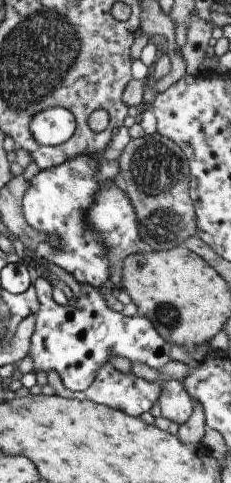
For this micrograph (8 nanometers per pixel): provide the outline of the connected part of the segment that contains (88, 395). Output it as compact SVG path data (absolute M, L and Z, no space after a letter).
M109 362L101 365L99 372L96 373L94 380L89 384L89 387L82 392L72 392L65 388L65 385L61 383L59 375L55 371L48 371L47 373L47 384L55 391L56 395L63 398L89 400L93 403L107 405L113 409L117 409L125 413L125 415L138 418L141 413L149 411L155 403L159 393L161 393L161 382L162 379L155 379L155 381L145 381L144 379L138 378L131 372L122 373L115 369Z

